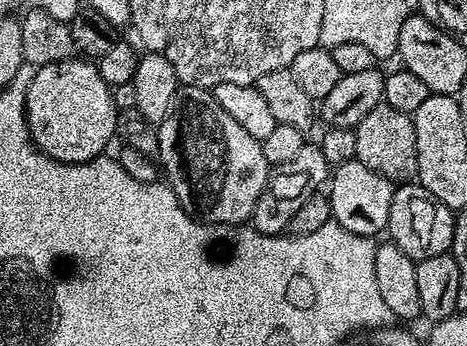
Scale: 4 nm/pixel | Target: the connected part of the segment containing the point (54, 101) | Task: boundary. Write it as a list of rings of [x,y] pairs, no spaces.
[[[75,56],[63,62],[53,62],[35,69],[26,93],[26,123],[30,129],[30,141],[42,153],[61,162],[80,164],[107,153],[106,145],[114,142],[119,110],[113,104],[113,89],[100,76],[93,61]]]

